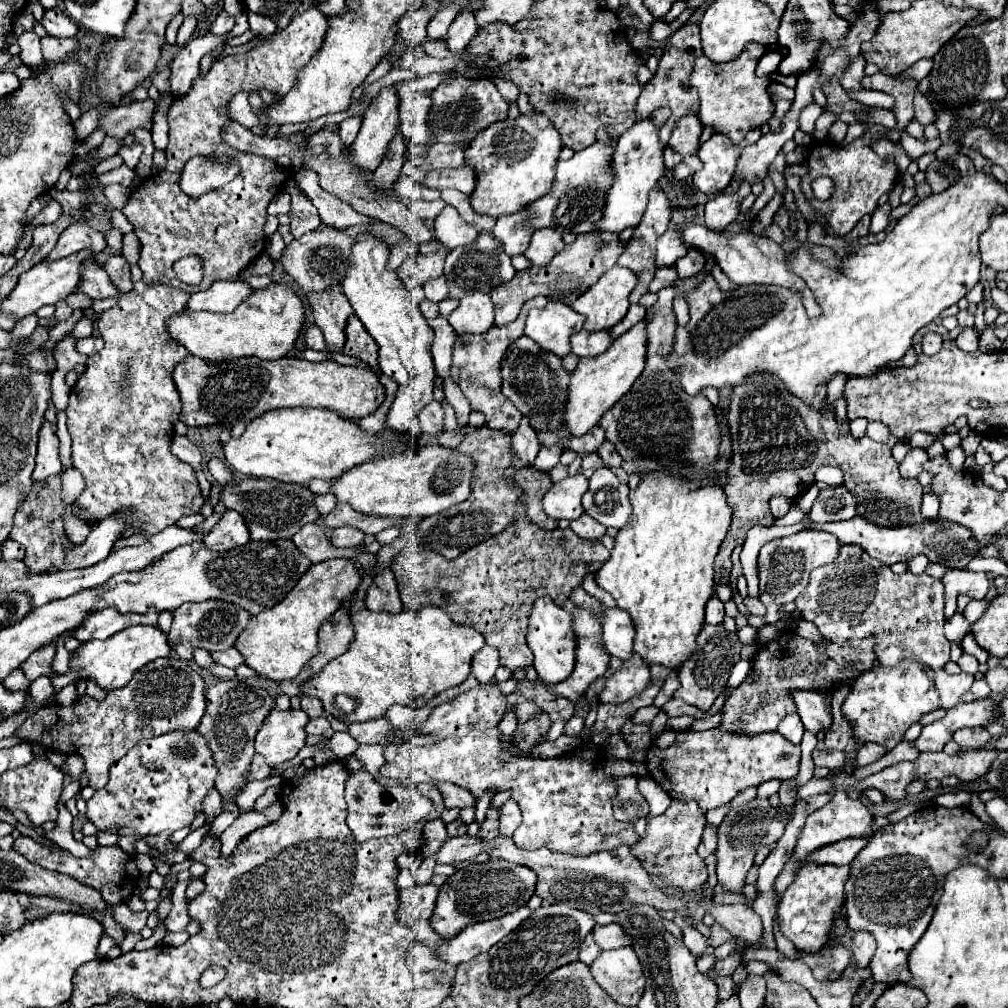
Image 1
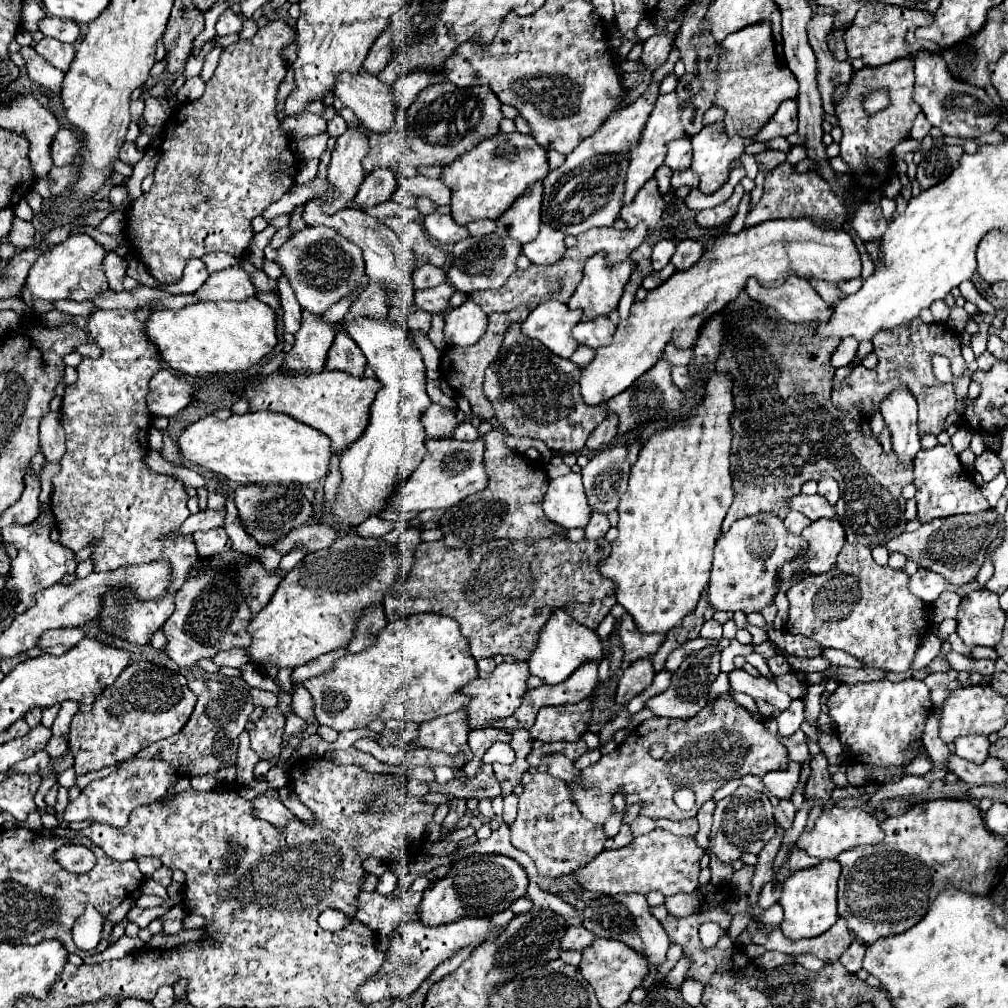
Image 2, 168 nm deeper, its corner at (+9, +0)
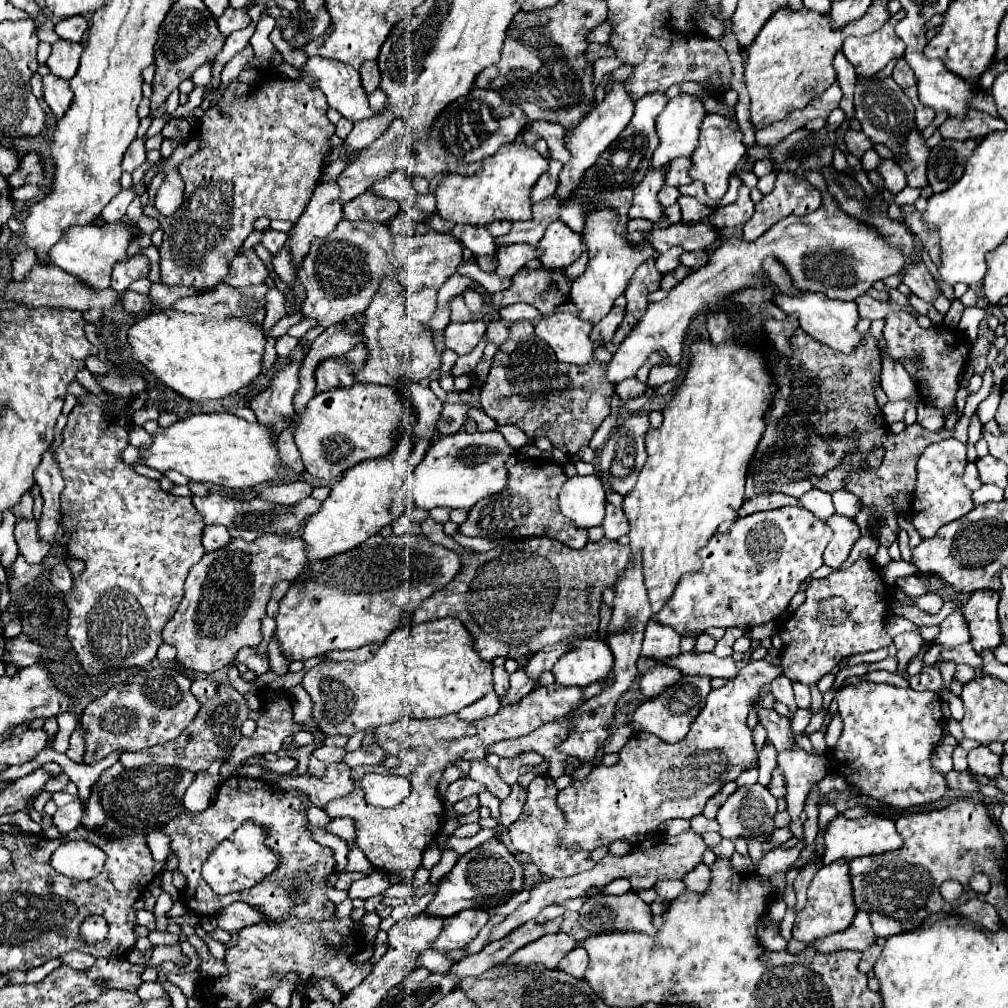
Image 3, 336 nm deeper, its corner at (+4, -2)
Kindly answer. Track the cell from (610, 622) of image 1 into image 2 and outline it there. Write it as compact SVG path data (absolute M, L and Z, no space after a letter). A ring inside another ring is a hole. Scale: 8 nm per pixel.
M629 613L621 617L619 637L621 637L623 649L625 649L623 659L629 661L629 663L653 655L665 643L665 635L641 635L637 631L633 619L629 619Z

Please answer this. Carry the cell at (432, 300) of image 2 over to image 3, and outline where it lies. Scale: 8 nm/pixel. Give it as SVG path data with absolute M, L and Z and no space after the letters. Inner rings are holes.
M458 295L458 297L454 297L454 299L450 299L450 319L452 321L458 321L458 323L462 323L462 321L470 321L472 319L472 313L466 309L466 305L464 305L464 301L462 301L462 297Z

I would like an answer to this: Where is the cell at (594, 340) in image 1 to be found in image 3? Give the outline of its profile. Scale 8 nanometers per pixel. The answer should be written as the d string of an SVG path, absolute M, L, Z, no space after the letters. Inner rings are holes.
M612 307L612 311L610 311L606 317L602 317L600 323L596 323L596 325L592 327L590 339L592 339L592 341L598 341L602 347L610 345L616 327L622 323L622 317L624 317L624 309Z

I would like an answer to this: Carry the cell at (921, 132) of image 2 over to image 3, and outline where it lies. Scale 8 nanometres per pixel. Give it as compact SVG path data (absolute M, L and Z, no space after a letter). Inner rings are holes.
M976 109L970 111L970 117L966 117L966 121L946 119L938 127L938 131L944 139L960 139L960 141L974 139L974 137L986 135L990 131L1004 131L1004 129L1006 129L1006 123L1002 119L990 117L988 113L982 113Z

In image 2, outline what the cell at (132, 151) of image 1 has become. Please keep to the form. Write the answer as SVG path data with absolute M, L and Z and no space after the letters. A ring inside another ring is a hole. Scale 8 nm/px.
M123 143L123 147L121 147L121 161L123 163L133 167L137 161L141 161L141 157L143 157L143 153L135 147L135 143Z

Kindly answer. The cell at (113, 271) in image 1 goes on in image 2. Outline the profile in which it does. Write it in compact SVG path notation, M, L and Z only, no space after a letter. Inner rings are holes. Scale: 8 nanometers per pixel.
M109 251L107 257L103 259L103 267L105 267L107 279L109 279L109 289L123 291L123 279L125 279L125 273L127 273L127 261L121 255L117 255L115 251Z

